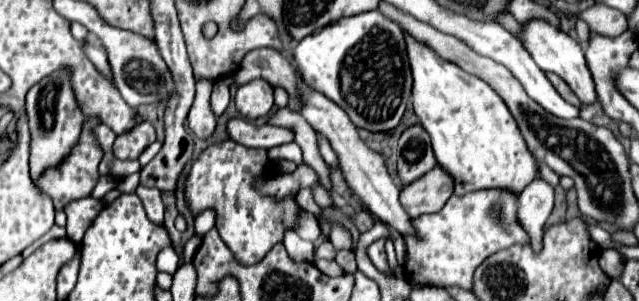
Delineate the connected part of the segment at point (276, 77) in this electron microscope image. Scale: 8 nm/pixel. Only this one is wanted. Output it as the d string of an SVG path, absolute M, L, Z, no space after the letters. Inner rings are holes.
M257 48L251 54L243 58L243 64L239 72L235 74L235 84L247 84L255 78L267 80L271 86L283 86L289 92L289 110L295 110L295 74L289 66L289 62L281 56L281 52L275 52L273 48Z

